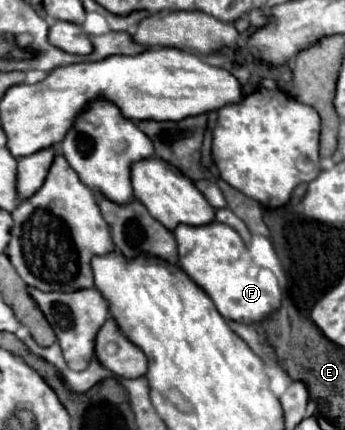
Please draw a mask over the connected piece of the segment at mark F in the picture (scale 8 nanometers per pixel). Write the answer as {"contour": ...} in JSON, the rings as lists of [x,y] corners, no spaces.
{"contour":[[[213,221],[199,227],[177,225],[173,235],[179,245],[179,267],[213,299],[217,311],[225,319],[257,323],[271,311],[279,309],[281,289],[277,277],[263,267],[253,273],[253,259],[235,229]]]}

